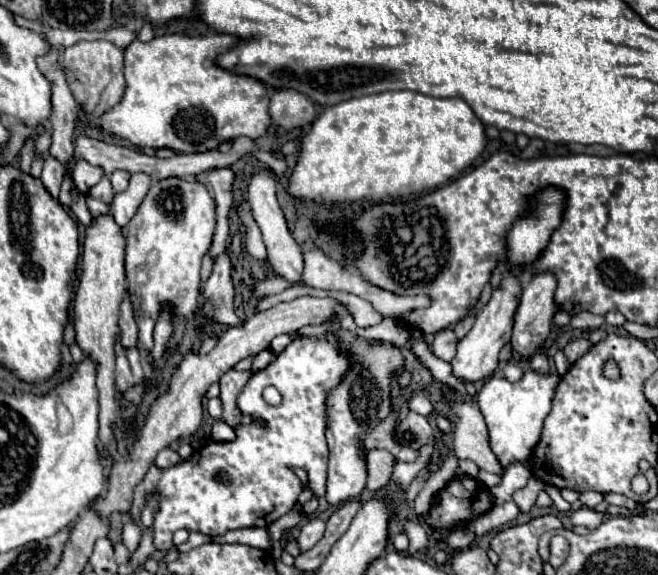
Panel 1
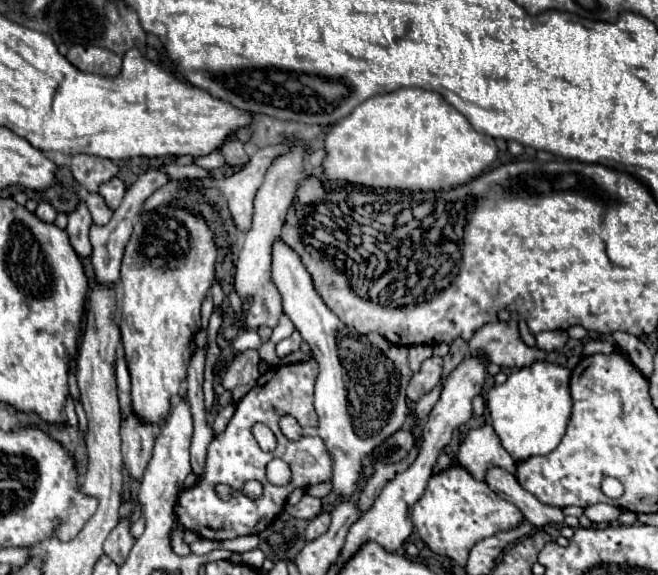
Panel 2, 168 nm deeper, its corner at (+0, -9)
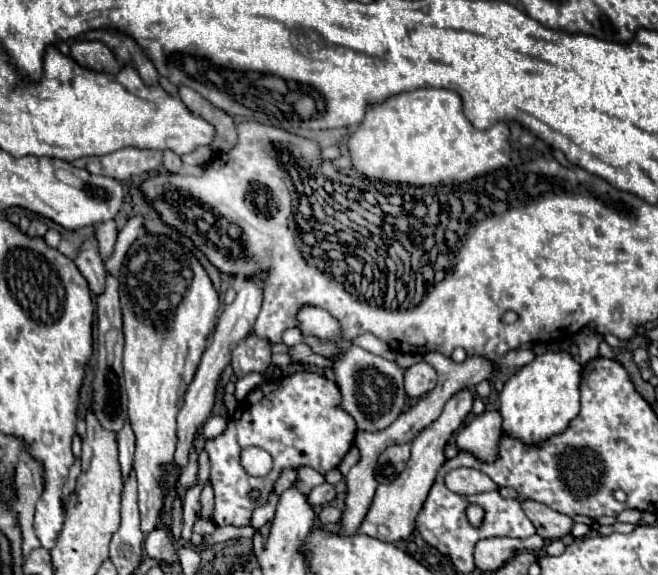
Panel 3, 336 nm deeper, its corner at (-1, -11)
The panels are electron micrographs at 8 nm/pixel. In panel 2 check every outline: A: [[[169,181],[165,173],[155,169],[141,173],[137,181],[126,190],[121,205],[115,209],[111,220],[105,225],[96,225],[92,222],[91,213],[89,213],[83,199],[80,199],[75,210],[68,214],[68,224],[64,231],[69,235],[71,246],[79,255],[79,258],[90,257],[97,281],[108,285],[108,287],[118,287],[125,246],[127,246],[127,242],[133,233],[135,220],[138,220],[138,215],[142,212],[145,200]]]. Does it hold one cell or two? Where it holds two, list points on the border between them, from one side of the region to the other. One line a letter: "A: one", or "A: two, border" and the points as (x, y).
A: two, border (92, 222), (87, 235), (91, 246), (90, 256)

